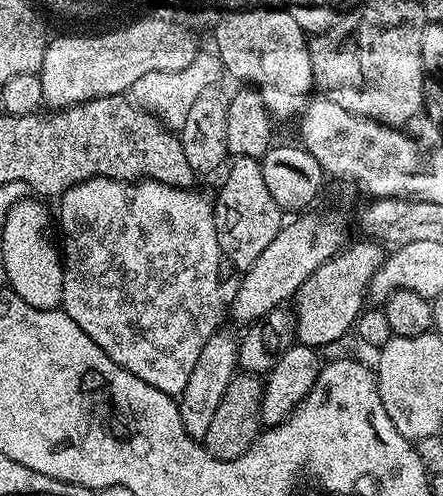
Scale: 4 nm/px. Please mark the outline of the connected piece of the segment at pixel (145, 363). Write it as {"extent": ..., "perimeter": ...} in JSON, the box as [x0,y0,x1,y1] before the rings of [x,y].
{"extent":[56,176,224,398],"perimeter":[[[94,176],[90,180],[80,182],[76,186],[72,186],[60,197],[62,204],[56,208],[56,220],[60,225],[60,251],[62,254],[62,273],[64,274],[64,290],[62,291],[61,311],[68,314],[68,318],[72,318],[72,322],[76,322],[76,326],[80,326],[80,330],[84,330],[84,334],[88,334],[88,338],[92,338],[92,342],[96,342],[96,346],[100,346],[100,350],[104,350],[104,354],[108,354],[108,358],[112,358],[112,362],[116,362],[120,366],[124,366],[124,370],[128,370],[132,374],[136,374],[136,378],[144,378],[144,382],[148,382],[148,386],[156,386],[156,390],[160,390],[164,394],[168,394],[172,398],[181,397],[184,386],[188,386],[188,378],[192,378],[192,370],[196,370],[196,362],[200,358],[200,350],[204,350],[204,346],[208,342],[208,338],[212,338],[215,332],[219,331],[222,320],[222,312],[224,316],[224,296],[222,300],[222,268],[224,269],[224,257],[220,250],[220,242],[216,242],[216,222],[214,221],[214,201],[208,195],[198,192],[194,188],[177,188],[176,186],[168,186],[164,182],[156,182],[155,180],[113,180],[107,176]]]}

